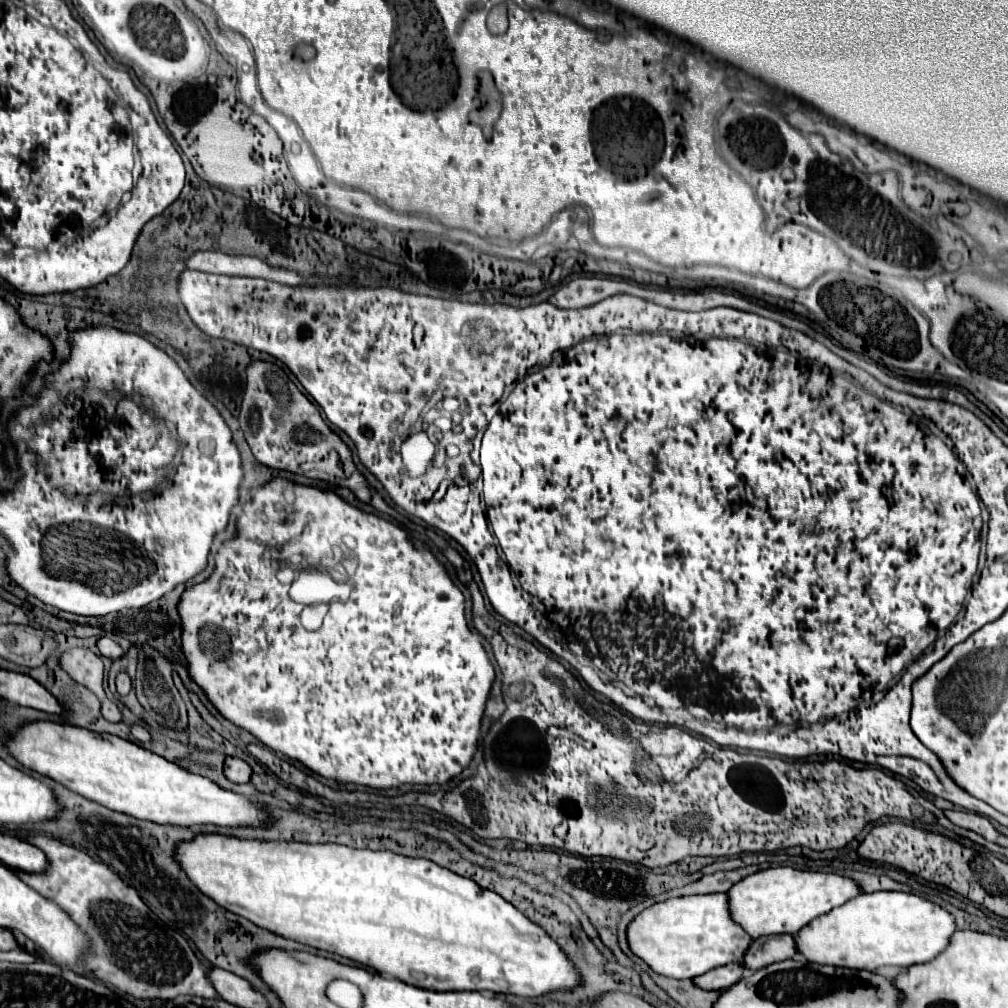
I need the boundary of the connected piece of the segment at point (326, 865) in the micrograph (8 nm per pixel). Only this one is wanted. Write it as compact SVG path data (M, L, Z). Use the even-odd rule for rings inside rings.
M198 834L192 838L192 842L180 842L180 850L176 850L176 862L184 866L184 872L188 878L196 884L196 888L202 890L202 894L208 894L218 906L226 908L228 912L242 916L250 920L252 924L270 930L282 938L296 940L300 944L326 950L332 954L340 954L344 958L356 960L380 974L398 978L410 986L434 990L434 992L450 992L450 990L476 990L476 992L494 992L494 994L516 994L520 998L536 998L550 990L562 990L562 988L574 988L580 982L580 974L572 966L572 962L566 958L562 948L532 920L528 920L522 912L518 912L512 904L504 902L498 894L492 894L490 890L484 890L476 886L476 882L458 876L454 872L448 872L448 868L440 868L434 862L418 860L418 858L406 858L392 852L374 852L374 850L354 850L340 844L304 844L304 842L266 842L266 840L240 840L234 836L220 836L220 834Z

